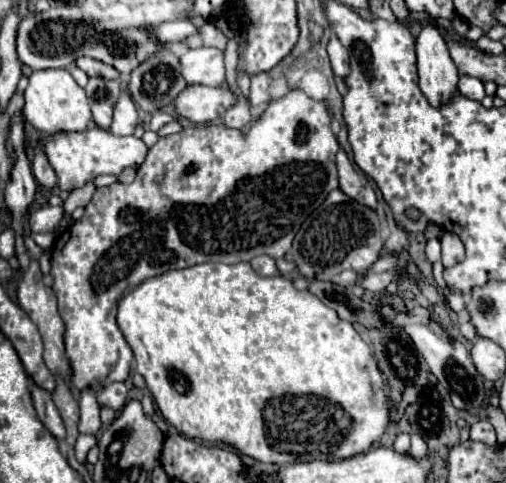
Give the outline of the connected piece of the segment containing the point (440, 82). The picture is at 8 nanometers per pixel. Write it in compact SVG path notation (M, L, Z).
M427 23L417 35L417 73L419 89L427 101L437 107L447 103L457 89L457 67L447 51L447 43L433 23Z

